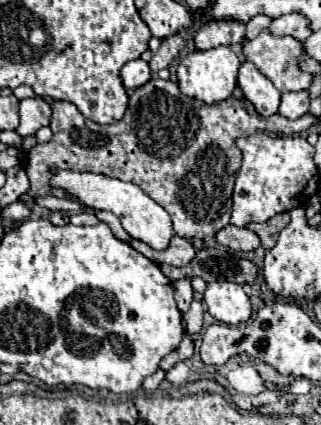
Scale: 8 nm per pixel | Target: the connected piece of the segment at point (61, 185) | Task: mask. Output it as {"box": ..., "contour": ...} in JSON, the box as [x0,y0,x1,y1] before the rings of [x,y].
{"box":[49,169,173,249],"contour":[[[51,169],[49,185],[67,191],[67,197],[73,201],[79,201],[81,205],[95,209],[95,211],[111,211],[115,213],[125,231],[143,243],[147,243],[153,249],[165,249],[173,237],[171,229],[171,217],[165,213],[163,207],[159,207],[149,195],[145,195],[135,183],[125,183],[113,177],[105,177],[101,173],[89,173],[89,171],[71,171],[71,169]]]}

